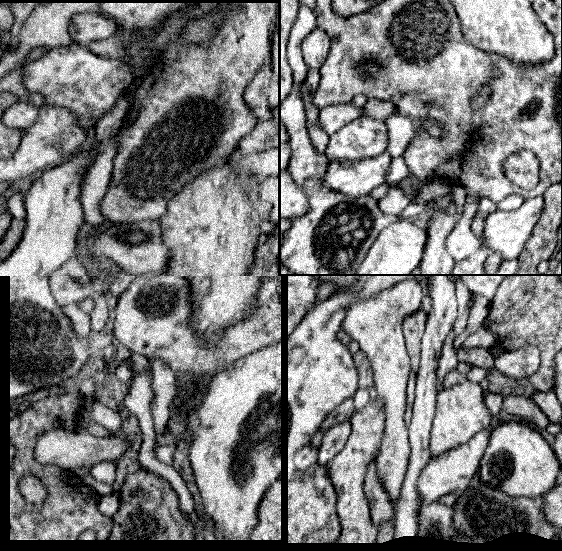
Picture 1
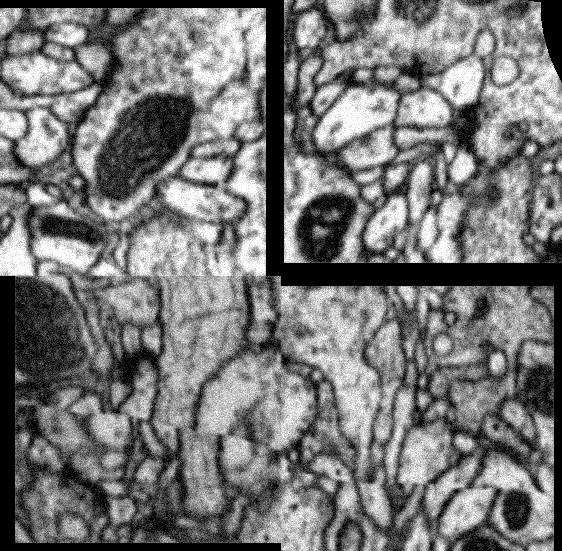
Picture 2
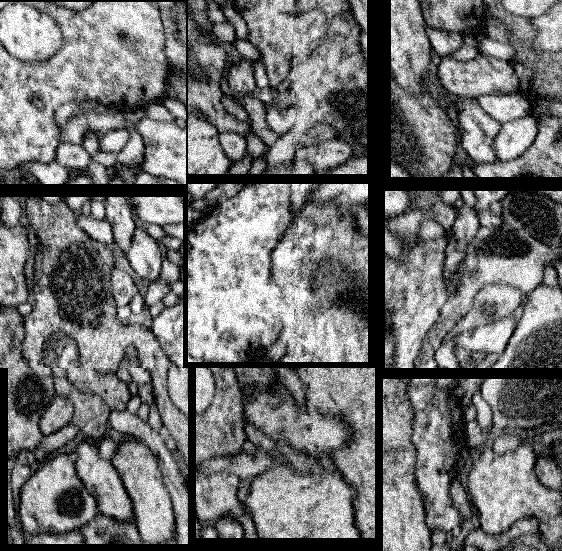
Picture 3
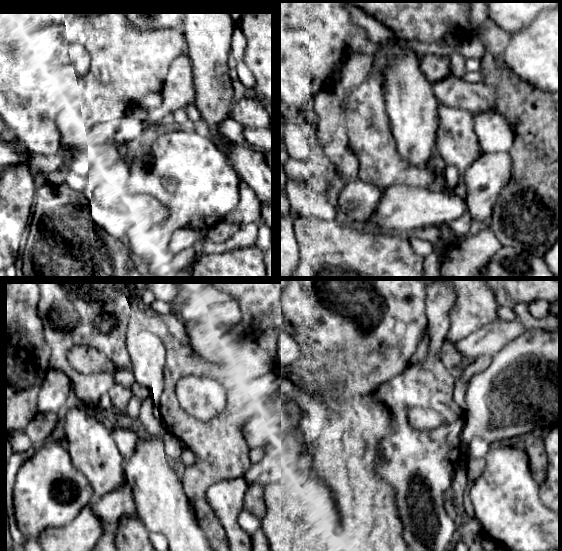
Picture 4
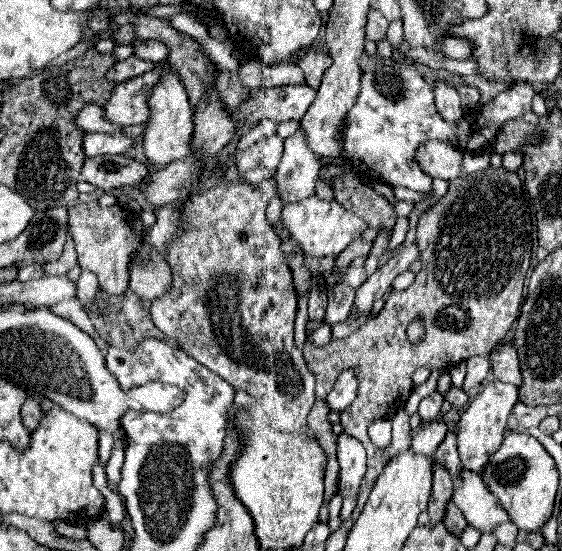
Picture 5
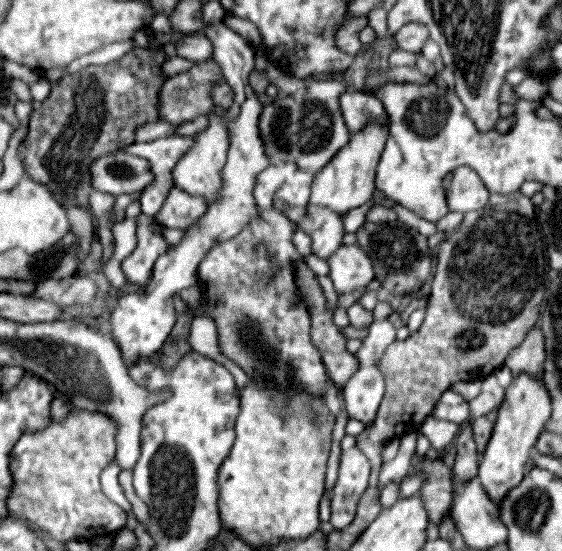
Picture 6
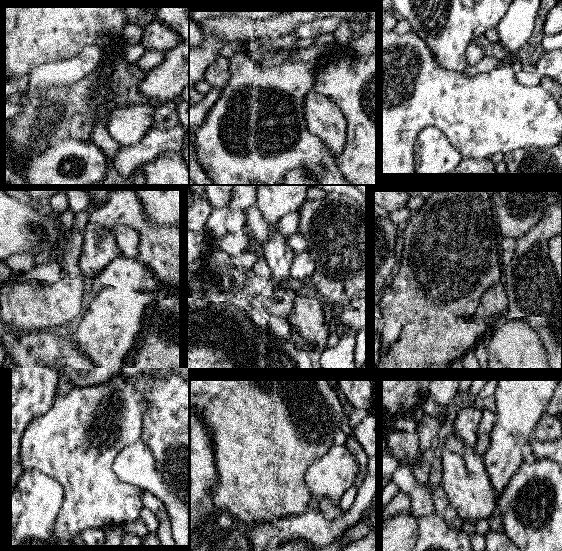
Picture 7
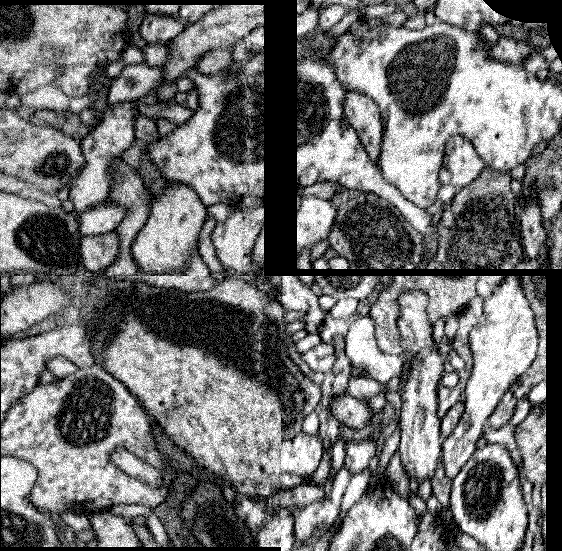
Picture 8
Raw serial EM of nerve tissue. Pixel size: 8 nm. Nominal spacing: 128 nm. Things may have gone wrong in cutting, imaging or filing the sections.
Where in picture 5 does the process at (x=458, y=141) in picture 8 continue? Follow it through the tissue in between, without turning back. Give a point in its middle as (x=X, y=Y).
(x=442, y=160)

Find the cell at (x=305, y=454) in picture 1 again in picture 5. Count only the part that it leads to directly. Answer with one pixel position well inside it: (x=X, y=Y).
(x=346, y=390)

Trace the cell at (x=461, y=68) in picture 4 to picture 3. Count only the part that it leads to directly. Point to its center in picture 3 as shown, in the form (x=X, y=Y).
(x=465, y=54)

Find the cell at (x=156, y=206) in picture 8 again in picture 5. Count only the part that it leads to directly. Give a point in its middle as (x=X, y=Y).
(x=170, y=131)

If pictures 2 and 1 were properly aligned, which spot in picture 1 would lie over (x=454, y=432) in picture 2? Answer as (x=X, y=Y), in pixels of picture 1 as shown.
(x=476, y=403)

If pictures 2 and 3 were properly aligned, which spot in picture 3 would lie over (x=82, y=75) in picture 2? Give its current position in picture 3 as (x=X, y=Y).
(x=448, y=78)

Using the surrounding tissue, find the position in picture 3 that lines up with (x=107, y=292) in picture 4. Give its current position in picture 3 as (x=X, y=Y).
(x=104, y=323)

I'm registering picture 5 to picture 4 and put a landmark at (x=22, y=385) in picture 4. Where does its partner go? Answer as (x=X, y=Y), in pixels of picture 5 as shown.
(x=543, y=377)

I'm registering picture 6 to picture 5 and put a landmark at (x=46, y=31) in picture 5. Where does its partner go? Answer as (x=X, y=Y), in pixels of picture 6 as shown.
(x=84, y=19)

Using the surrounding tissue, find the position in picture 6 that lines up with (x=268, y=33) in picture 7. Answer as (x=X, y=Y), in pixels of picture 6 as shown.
(x=314, y=39)

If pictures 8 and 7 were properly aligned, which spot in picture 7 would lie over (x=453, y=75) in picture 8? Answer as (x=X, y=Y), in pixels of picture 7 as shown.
(x=428, y=74)

